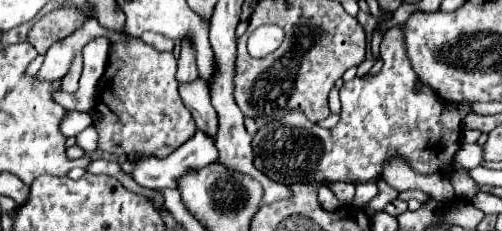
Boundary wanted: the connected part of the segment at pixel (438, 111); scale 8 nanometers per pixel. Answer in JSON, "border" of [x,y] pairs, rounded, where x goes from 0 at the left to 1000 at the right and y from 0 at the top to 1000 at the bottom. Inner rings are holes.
{"border":[[[777,121],[761,173],[757,242],[765,251],[765,286],[745,329],[721,329],[705,338],[697,355],[685,355],[677,381],[677,433],[681,433],[681,485],[677,528],[661,563],[645,563],[625,545],[622,528],[602,502],[602,485],[574,485],[562,519],[546,519],[530,545],[522,545],[506,606],[506,710],[538,762],[538,779],[562,788],[562,797],[586,797],[586,788],[737,788],[753,779],[761,762],[765,710],[781,684],[801,684],[825,745],[833,753],[884,753],[908,848],[924,866],[940,866],[948,831],[956,823],[952,797],[940,779],[936,736],[916,719],[908,701],[908,667],[916,649],[916,597],[920,597],[920,528],[932,494],[940,494],[940,442],[888,442],[865,398],[861,372],[841,364],[829,312],[817,286],[817,260],[809,251],[809,208],[801,182],[801,147],[793,121]],[[829,372],[841,372],[829,390]]]}

